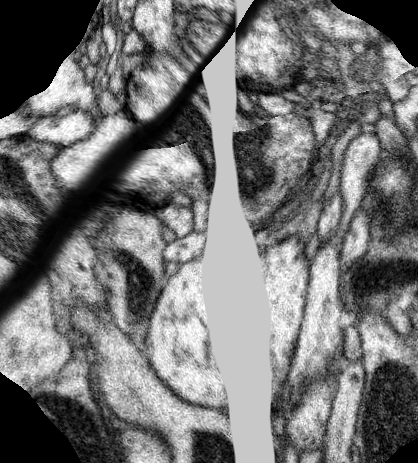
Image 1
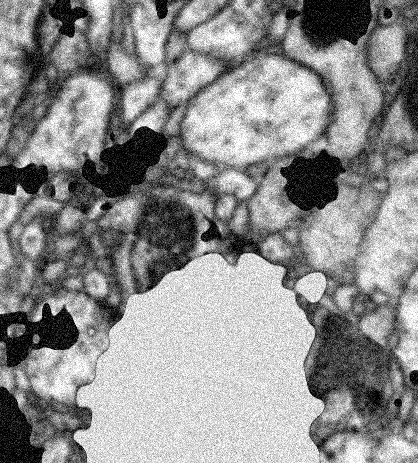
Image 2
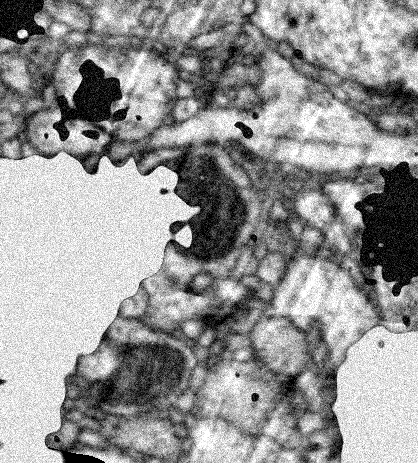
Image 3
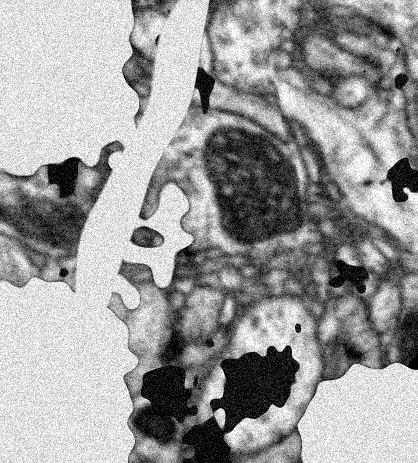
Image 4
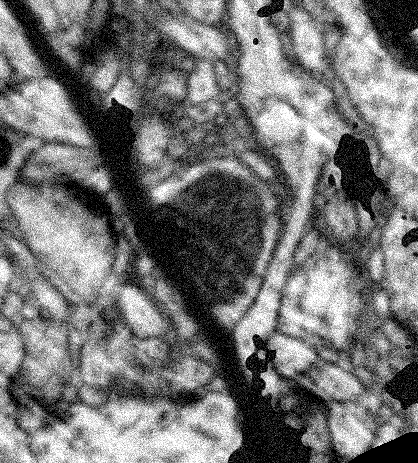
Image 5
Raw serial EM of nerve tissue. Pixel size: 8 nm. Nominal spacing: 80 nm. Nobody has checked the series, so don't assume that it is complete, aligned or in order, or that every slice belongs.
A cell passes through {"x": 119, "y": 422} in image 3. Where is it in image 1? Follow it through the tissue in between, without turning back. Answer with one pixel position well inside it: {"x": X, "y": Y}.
{"x": 0, "y": 269}

